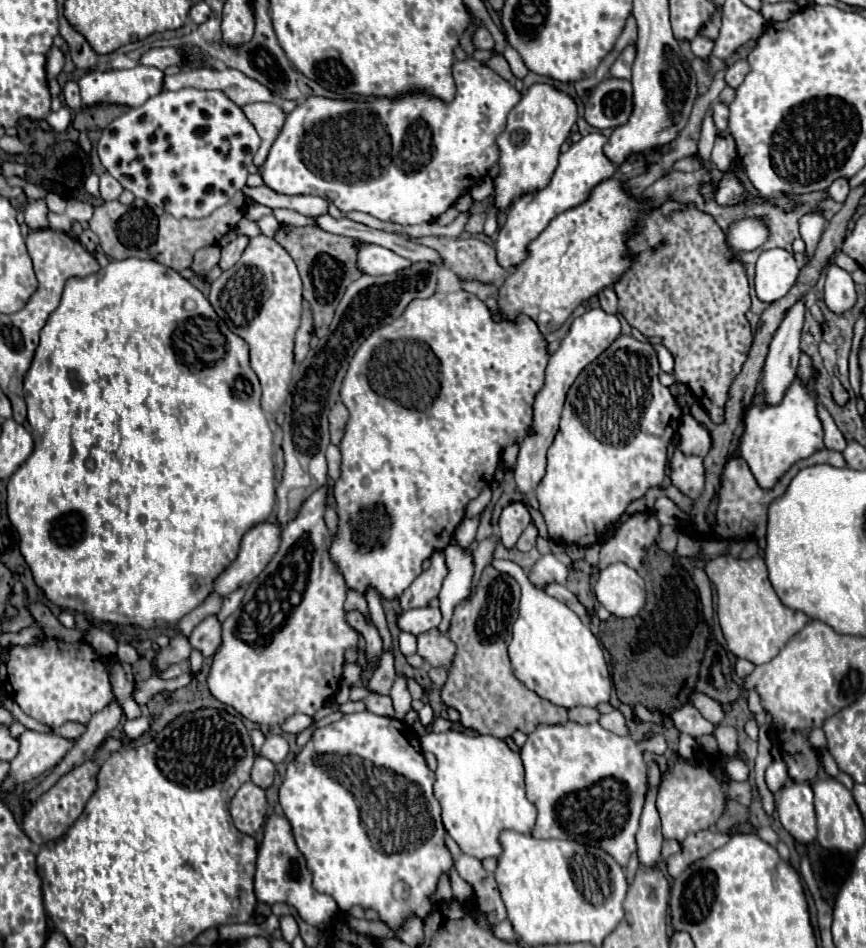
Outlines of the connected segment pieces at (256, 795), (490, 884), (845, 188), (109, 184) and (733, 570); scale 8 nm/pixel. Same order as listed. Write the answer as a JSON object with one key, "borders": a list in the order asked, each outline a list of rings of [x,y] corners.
{"borders":[[[[243,784],[231,800],[231,818],[239,832],[255,836],[263,826],[267,812],[267,794],[257,784]]],[[[461,856],[455,862],[459,876],[469,882],[477,894],[479,908],[487,914],[491,924],[497,924],[505,918],[505,904],[501,902],[501,894],[497,890],[497,882],[493,878],[493,872],[487,872],[481,864],[481,860],[473,856]]],[[[843,178],[835,180],[835,182],[829,186],[829,194],[831,194],[831,198],[833,198],[835,202],[843,204],[843,202],[847,200],[847,194],[849,194],[849,182],[843,180]]],[[[103,174],[101,176],[101,198],[103,200],[117,200],[119,198],[119,194],[123,192],[123,186],[111,176],[111,174]]],[[[731,554],[717,556],[707,562],[705,572],[717,590],[717,616],[727,648],[737,658],[745,658],[755,666],[765,664],[775,658],[777,650],[781,650],[785,642],[789,642],[789,638],[809,622],[807,614],[791,610],[779,602],[761,556],[753,556],[749,560],[737,560]]]]}

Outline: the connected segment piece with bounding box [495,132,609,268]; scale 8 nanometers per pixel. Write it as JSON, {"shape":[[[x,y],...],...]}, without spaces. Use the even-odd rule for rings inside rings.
{"shape":[[[601,132],[583,136],[577,144],[571,144],[571,148],[559,156],[559,166],[547,188],[533,194],[523,194],[519,200],[513,202],[511,210],[507,212],[507,222],[499,230],[499,236],[495,242],[497,260],[503,268],[519,266],[529,256],[529,250],[527,250],[529,242],[533,242],[557,214],[585,202],[589,192],[601,180],[609,178],[609,158],[605,158],[605,152],[603,152],[605,142],[607,138]]]}

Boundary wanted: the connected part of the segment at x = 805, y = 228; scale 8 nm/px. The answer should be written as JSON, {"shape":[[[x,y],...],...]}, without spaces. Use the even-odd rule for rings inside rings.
{"shape":[[[807,214],[807,216],[801,218],[799,230],[801,230],[801,238],[807,244],[807,248],[805,248],[807,258],[813,256],[813,252],[817,248],[817,242],[819,242],[819,236],[823,232],[823,226],[825,226],[825,220],[823,220],[821,214]]]}

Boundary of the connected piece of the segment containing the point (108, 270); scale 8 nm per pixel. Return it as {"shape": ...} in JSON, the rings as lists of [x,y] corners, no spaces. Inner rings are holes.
{"shape":[[[127,258],[127,260],[111,260],[105,268],[101,268],[97,274],[91,274],[87,278],[69,278],[63,290],[63,298],[61,304],[53,310],[53,314],[49,316],[47,324],[41,330],[41,342],[37,346],[33,364],[29,368],[29,372],[25,374],[25,402],[29,408],[29,424],[31,424],[31,434],[35,440],[35,450],[33,454],[17,468],[17,472],[9,478],[7,482],[7,516],[9,522],[15,526],[17,534],[19,534],[19,550],[27,562],[27,566],[31,568],[33,580],[35,584],[43,590],[43,594],[57,606],[67,608],[71,612],[85,612],[89,618],[99,620],[99,622],[113,622],[113,624],[121,624],[121,626],[139,626],[139,628],[169,628],[175,626],[185,614],[189,614],[191,610],[195,610],[211,592],[215,586],[215,580],[219,578],[221,572],[225,572],[225,568],[237,558],[239,552],[239,544],[243,534],[253,528],[259,522],[265,522],[275,506],[275,470],[273,470],[273,432],[269,426],[269,420],[265,418],[261,406],[259,406],[259,398],[261,398],[261,386],[259,380],[255,376],[255,372],[249,366],[249,346],[243,338],[235,336],[225,322],[215,314],[215,310],[211,308],[209,300],[195,288],[191,286],[185,278],[181,278],[175,270],[155,262],[155,260],[139,260],[139,258]]]}

